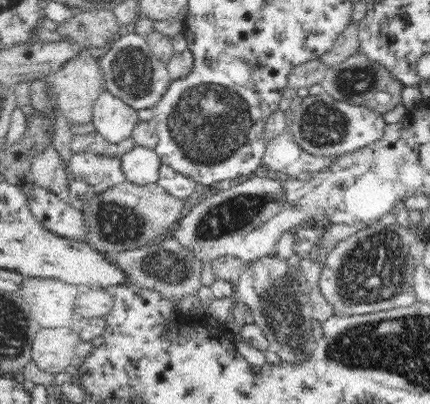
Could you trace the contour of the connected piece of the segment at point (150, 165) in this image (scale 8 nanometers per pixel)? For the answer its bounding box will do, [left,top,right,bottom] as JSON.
[120,146,162,185]

